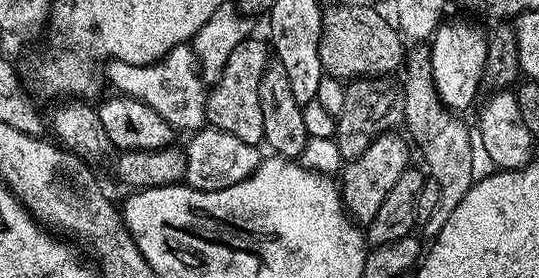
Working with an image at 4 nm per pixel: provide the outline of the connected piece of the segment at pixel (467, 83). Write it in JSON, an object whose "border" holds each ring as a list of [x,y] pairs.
{"border":[[[472,22],[440,23],[435,34],[430,39],[430,55],[432,57],[432,72],[438,96],[444,105],[453,112],[464,112],[476,98],[476,93],[482,90],[484,69],[486,68],[486,44],[488,36],[485,27],[475,26]]]}

